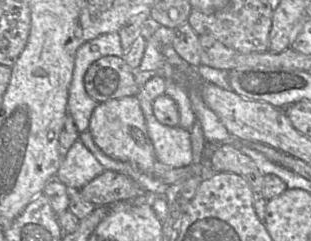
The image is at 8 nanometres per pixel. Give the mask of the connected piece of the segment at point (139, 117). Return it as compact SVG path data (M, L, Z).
M137 95L99 103L92 112L88 130L94 143L104 154L119 161L132 163L142 172L168 186L193 177L202 179L211 173L217 173L212 172L207 160L180 168L171 168L161 164L156 158L148 135L146 121Z

